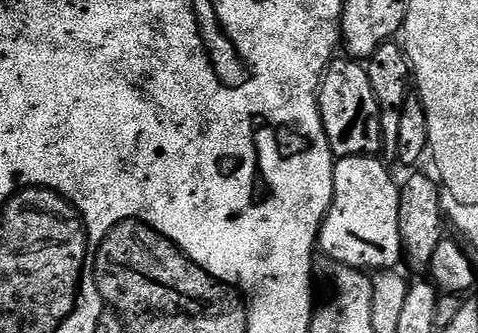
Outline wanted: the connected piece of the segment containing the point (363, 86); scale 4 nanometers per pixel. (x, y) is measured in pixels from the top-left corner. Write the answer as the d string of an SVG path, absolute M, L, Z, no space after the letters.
M351 57L340 58L333 58L320 81L320 116L326 141L336 159L345 159L351 155L376 155L381 150L384 138L378 97L374 97L368 68L363 62Z

